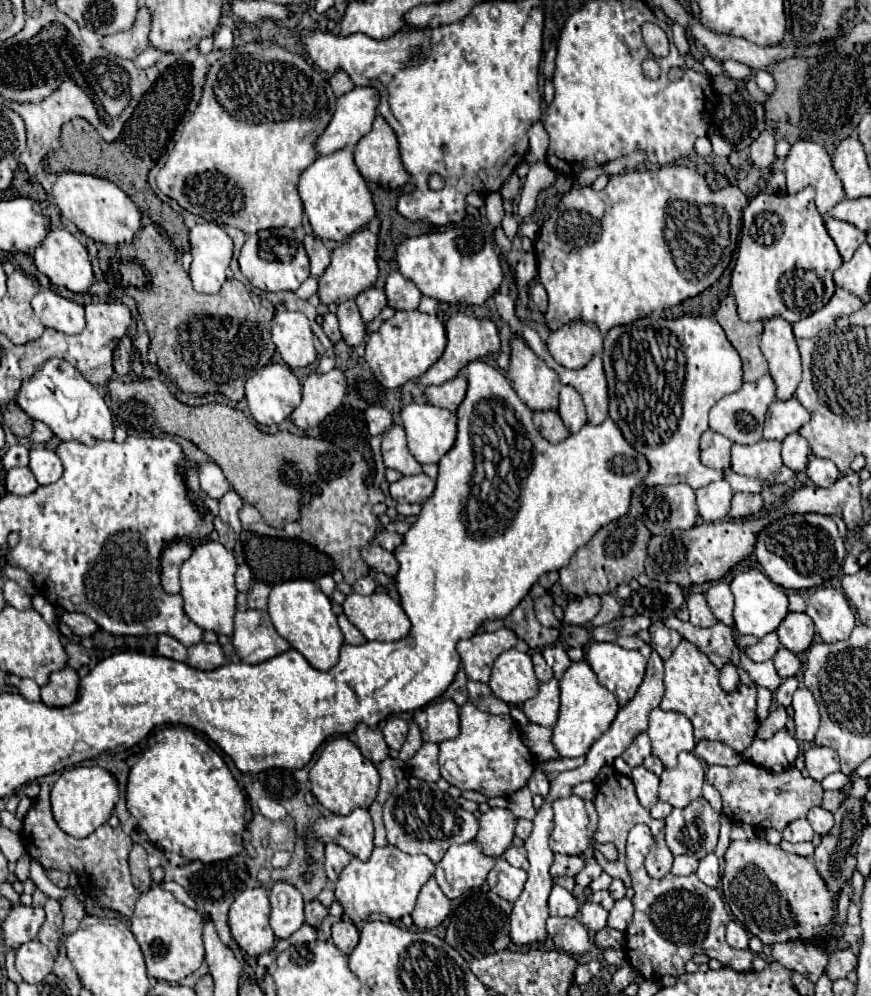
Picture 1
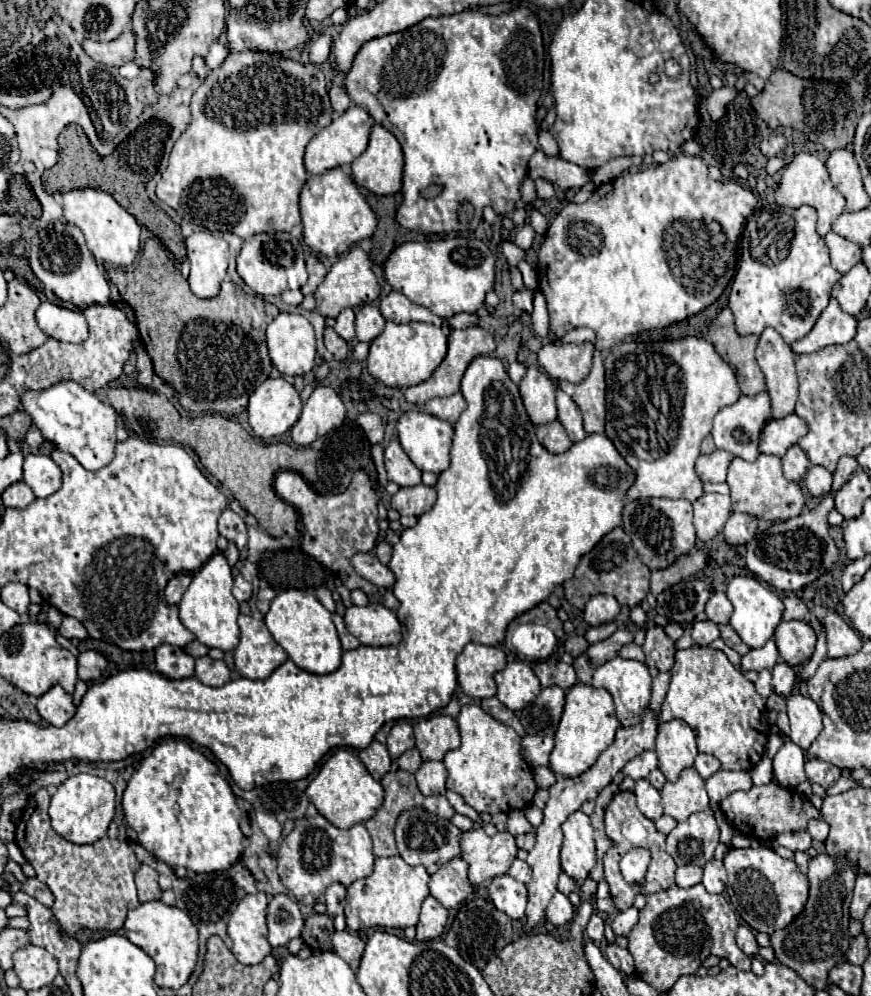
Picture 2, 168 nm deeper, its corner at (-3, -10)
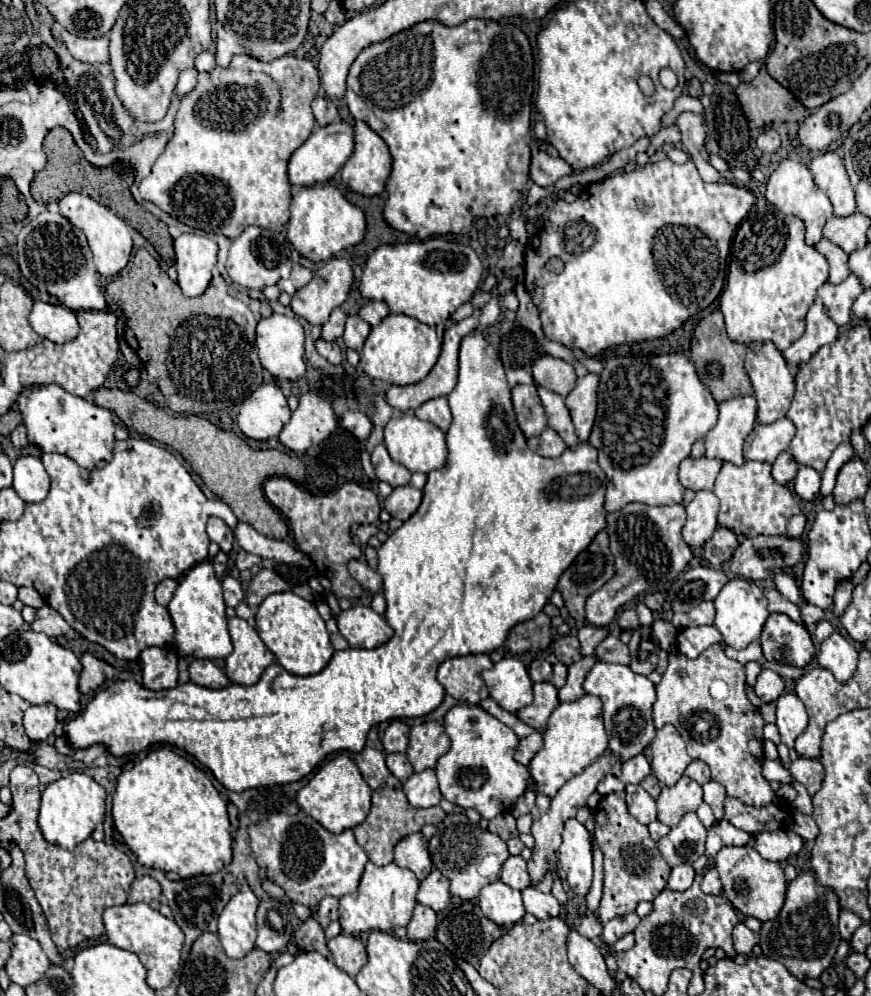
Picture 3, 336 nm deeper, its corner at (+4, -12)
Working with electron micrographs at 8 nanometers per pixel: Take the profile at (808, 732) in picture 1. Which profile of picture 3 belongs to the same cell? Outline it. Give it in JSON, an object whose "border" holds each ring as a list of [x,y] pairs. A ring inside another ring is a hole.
{"border":[[[783,693],[777,699],[777,721],[775,721],[781,743],[785,743],[789,749],[795,745],[795,737],[803,733],[807,727],[807,711],[803,709],[803,703],[795,693]]]}

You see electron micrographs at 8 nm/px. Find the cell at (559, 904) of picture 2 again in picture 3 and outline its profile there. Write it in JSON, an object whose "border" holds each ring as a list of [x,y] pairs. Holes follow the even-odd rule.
{"border":[[[527,887],[527,889],[521,891],[521,895],[523,895],[525,911],[535,915],[537,919],[555,917],[555,915],[561,913],[561,905],[551,893],[541,893],[535,887]]]}

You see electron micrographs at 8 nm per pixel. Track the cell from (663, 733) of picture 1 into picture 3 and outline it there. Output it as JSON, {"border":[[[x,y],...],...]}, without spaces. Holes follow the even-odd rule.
{"border":[[[665,725],[657,731],[657,737],[651,745],[651,767],[653,775],[659,779],[661,785],[673,787],[679,777],[683,775],[685,767],[691,763],[691,757],[687,755],[685,741],[677,733],[673,725]]]}

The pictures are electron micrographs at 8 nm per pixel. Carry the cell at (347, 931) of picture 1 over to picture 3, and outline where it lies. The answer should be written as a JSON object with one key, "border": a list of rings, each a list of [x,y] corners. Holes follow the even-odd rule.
{"border":[[[343,933],[337,935],[335,939],[329,941],[329,949],[333,953],[335,965],[345,973],[349,973],[351,977],[355,977],[361,971],[361,967],[367,963],[365,945],[361,943],[361,939],[353,935],[343,935]]]}

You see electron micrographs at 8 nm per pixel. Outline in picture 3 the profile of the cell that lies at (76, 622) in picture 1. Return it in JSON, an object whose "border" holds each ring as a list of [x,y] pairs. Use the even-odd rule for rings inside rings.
{"border":[[[43,605],[41,609],[37,609],[37,617],[31,623],[31,629],[37,633],[45,633],[47,637],[59,637],[59,635],[65,635],[71,627],[55,609],[51,609],[49,605]]]}

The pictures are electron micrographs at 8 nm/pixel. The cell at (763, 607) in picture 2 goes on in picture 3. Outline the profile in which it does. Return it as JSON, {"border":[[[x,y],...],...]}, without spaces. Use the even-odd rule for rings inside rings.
{"border":[[[737,577],[737,579],[731,579],[723,589],[721,593],[715,597],[715,621],[713,621],[713,627],[719,629],[719,633],[723,635],[723,641],[725,645],[733,647],[733,649],[745,649],[751,641],[759,639],[761,635],[761,629],[769,617],[769,611],[767,611],[767,599],[763,595],[763,589],[759,585],[755,585],[753,581],[749,579],[743,579],[743,577]]]}

